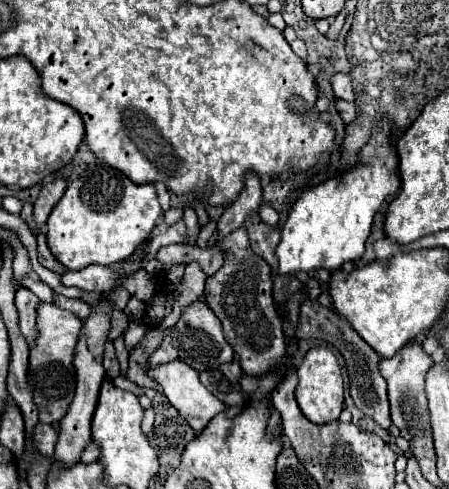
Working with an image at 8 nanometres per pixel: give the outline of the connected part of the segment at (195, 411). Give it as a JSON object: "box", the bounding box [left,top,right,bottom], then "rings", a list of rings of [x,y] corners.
{"box":[148,361,226,431],"rings":[[[170,361],[170,363],[164,363],[164,365],[158,365],[158,367],[148,367],[148,377],[150,379],[154,379],[160,387],[162,387],[162,391],[164,391],[164,395],[168,397],[168,401],[170,401],[170,405],[172,407],[176,407],[178,409],[178,413],[190,423],[190,427],[194,429],[194,431],[202,431],[208,423],[210,423],[210,419],[216,415],[216,413],[220,413],[220,411],[224,411],[226,409],[226,405],[222,405],[222,401],[218,401],[218,397],[214,397],[212,393],[208,393],[206,391],[206,387],[198,381],[198,371],[194,371],[190,365],[186,365],[184,361]]]}

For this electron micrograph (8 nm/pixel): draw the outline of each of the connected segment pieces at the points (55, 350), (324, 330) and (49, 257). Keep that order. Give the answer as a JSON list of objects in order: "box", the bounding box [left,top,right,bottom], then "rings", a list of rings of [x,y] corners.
[{"box":[28,303,82,423],"rings":[[[40,303],[38,305],[38,321],[36,321],[36,341],[34,347],[30,349],[30,363],[28,363],[28,375],[30,375],[30,385],[32,385],[32,399],[34,405],[40,411],[40,421],[42,423],[54,423],[60,421],[66,415],[66,409],[72,403],[74,397],[74,367],[72,367],[72,357],[74,357],[74,347],[80,335],[82,321],[54,303]]]},{"box":[296,297,392,427],"rings":[[[306,297],[304,303],[300,305],[300,313],[302,315],[296,327],[296,337],[298,339],[322,339],[334,345],[346,361],[348,379],[350,379],[350,397],[354,399],[356,407],[364,411],[364,415],[374,419],[378,425],[390,427],[392,421],[390,421],[390,407],[388,407],[388,395],[386,395],[386,381],[382,379],[380,369],[378,369],[378,363],[382,361],[382,357],[352,329],[352,325],[344,317],[340,317],[336,311],[328,307],[322,307],[318,301],[310,301]]]},{"box":[38,231,66,275],"rings":[[[44,231],[42,233],[38,233],[38,261],[46,267],[46,269],[50,269],[50,271],[56,271],[58,275],[62,275],[66,269],[54,259],[54,255],[50,253],[50,249],[48,249],[48,245],[46,245],[46,235],[44,235]]]}]

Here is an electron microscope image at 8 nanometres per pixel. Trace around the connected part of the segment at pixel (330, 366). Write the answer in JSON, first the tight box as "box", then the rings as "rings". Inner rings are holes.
{"box":[296,347,344,423],"rings":[[[314,347],[306,353],[300,367],[296,369],[298,375],[298,387],[296,387],[296,401],[302,409],[302,413],[312,423],[328,423],[340,417],[340,411],[344,407],[344,387],[342,387],[342,373],[338,367],[336,357],[326,347]]]}

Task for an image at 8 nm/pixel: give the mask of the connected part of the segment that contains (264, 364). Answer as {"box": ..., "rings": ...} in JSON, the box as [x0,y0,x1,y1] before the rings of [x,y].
{"box":[204,227,288,375],"rings":[[[246,227],[226,235],[218,243],[224,253],[224,265],[218,273],[206,279],[204,297],[208,307],[222,321],[224,337],[232,345],[236,359],[246,375],[264,375],[274,369],[288,353],[284,325],[272,299],[272,275],[268,263],[250,247]]]}

